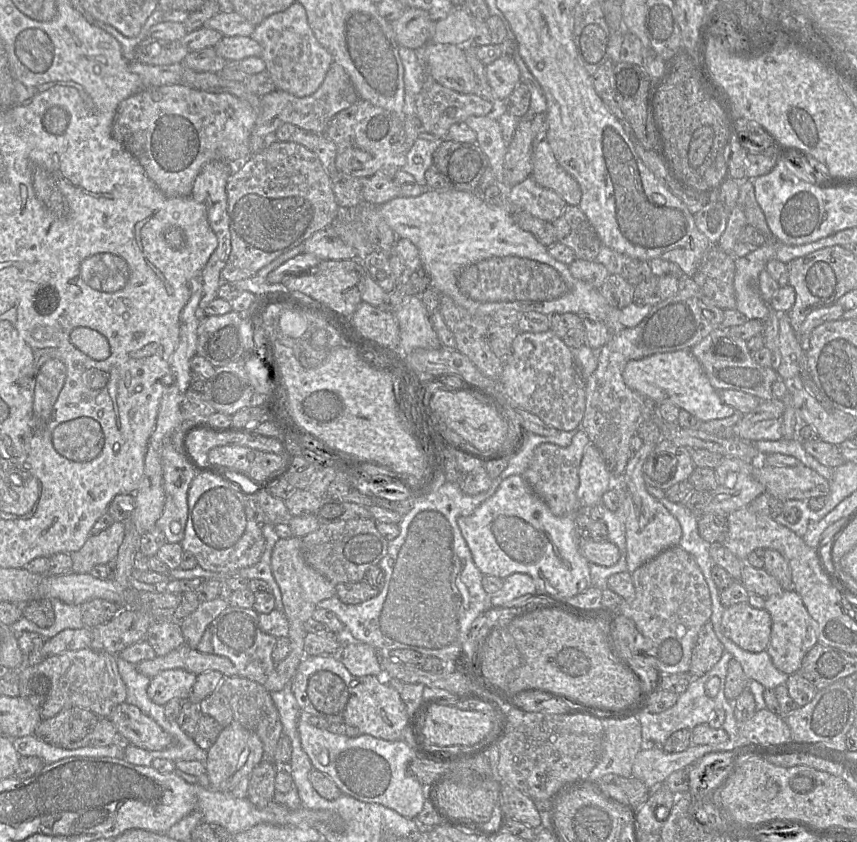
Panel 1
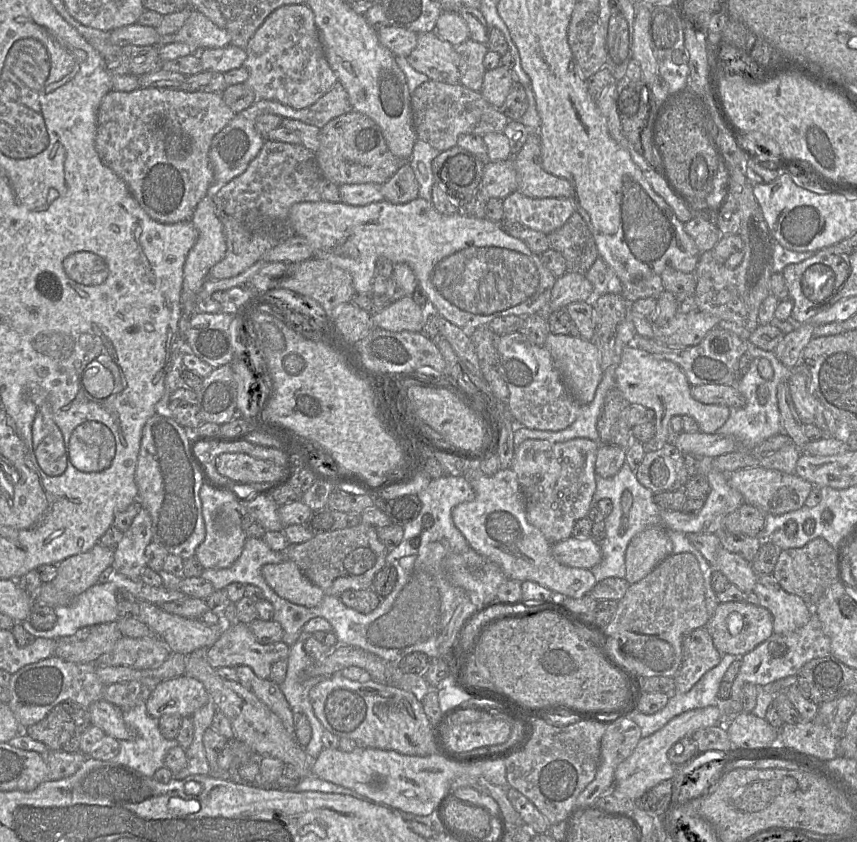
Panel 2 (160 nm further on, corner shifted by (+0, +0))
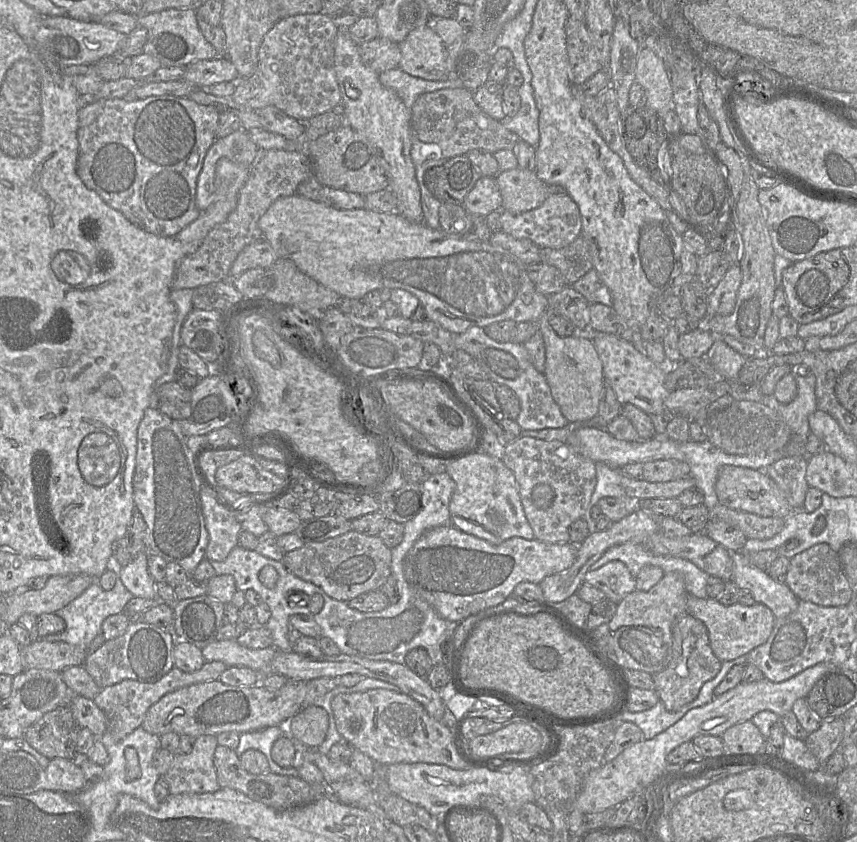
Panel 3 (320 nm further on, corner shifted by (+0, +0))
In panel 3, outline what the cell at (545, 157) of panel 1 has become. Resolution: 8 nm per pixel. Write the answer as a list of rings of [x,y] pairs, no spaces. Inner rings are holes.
[[[520,167],[500,171],[496,182],[502,196],[501,210],[514,214],[539,207],[552,194],[566,193],[563,188],[540,180],[535,171]]]

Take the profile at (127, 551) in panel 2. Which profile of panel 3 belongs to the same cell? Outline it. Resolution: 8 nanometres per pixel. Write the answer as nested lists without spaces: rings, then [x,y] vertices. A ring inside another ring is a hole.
[[[142,551],[128,565],[121,567],[119,578],[134,597],[157,599],[155,581],[148,571],[148,552]]]

